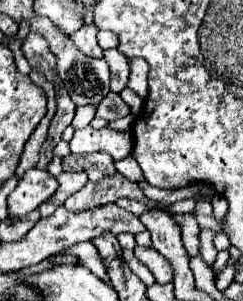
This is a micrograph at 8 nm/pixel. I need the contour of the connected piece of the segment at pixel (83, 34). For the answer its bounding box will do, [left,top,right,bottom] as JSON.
[70,24,104,58]

